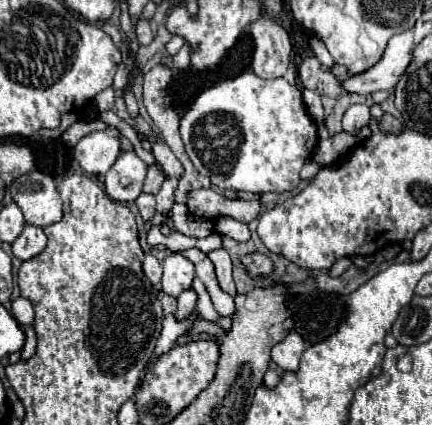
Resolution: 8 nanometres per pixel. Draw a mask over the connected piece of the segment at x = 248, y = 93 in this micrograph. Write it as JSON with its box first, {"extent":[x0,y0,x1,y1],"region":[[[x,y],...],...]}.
{"extent":[181,69,317,193],"region":[[[251,69],[237,77],[221,79],[219,83],[203,89],[181,115],[181,137],[185,151],[195,169],[209,177],[221,191],[247,191],[247,193],[285,193],[293,191],[299,183],[299,171],[311,157],[317,145],[317,125],[307,115],[299,87],[289,85],[285,79],[261,79]]]}

